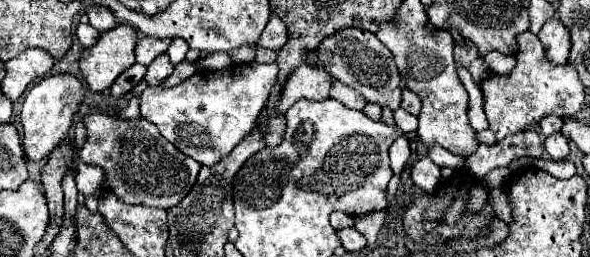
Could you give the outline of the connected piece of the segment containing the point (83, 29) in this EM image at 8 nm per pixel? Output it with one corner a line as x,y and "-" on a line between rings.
78,25
76,37
78,37
78,41
80,41
84,47
90,47
90,45
94,45
94,43
98,41
100,31
96,31
92,25

